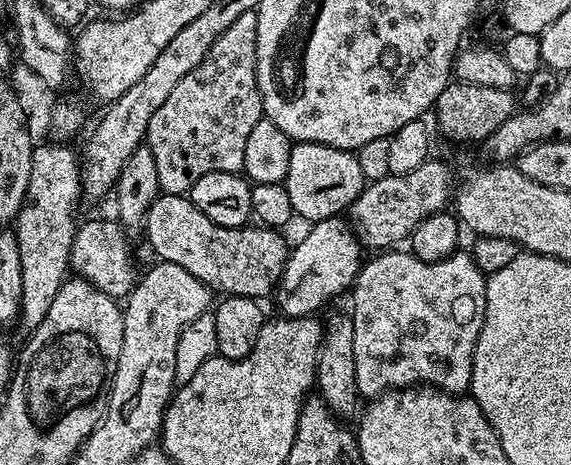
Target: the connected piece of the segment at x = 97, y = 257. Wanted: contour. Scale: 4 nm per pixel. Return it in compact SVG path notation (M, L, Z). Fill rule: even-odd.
M93 218L78 225L71 247L70 271L76 277L88 280L97 290L107 296L126 298L137 283L135 260L131 257L131 244L127 241L128 233L118 220L107 221Z

